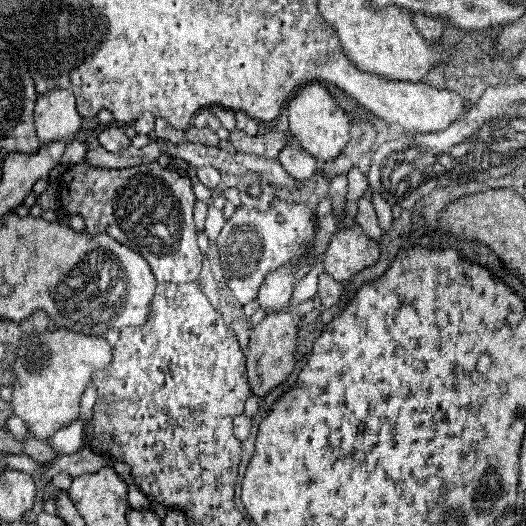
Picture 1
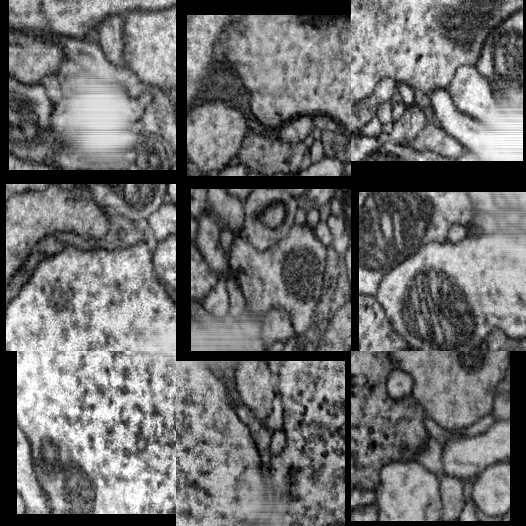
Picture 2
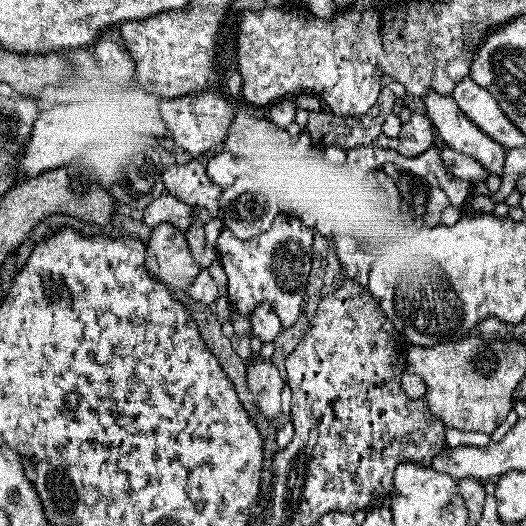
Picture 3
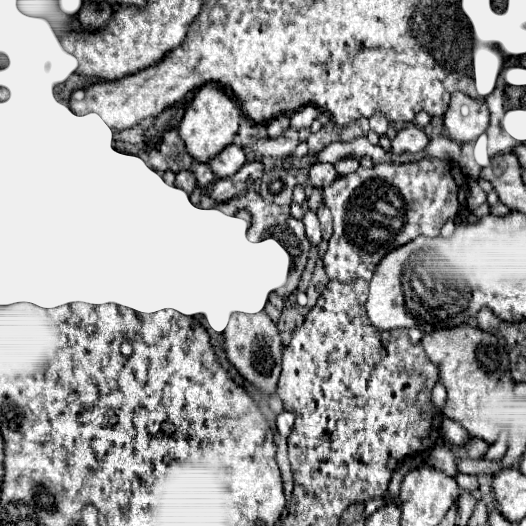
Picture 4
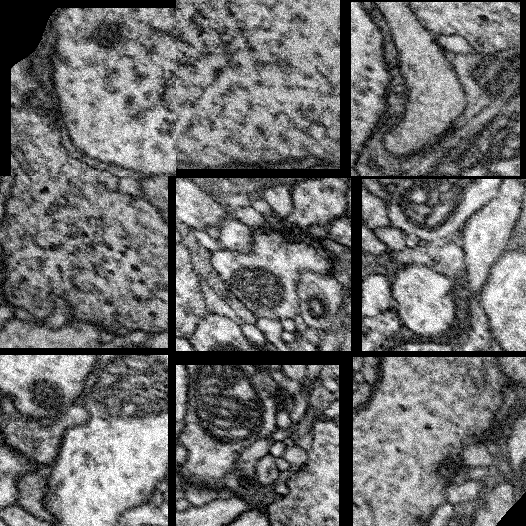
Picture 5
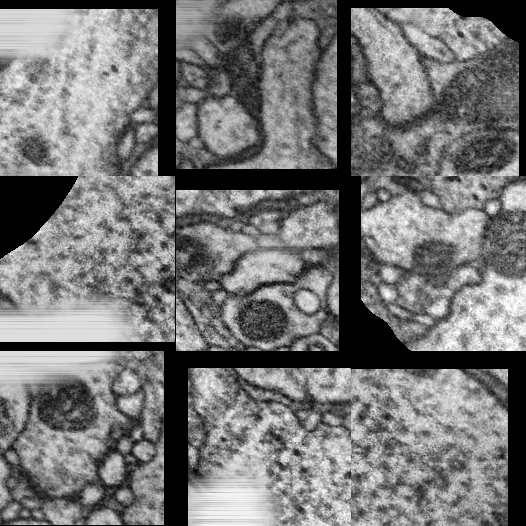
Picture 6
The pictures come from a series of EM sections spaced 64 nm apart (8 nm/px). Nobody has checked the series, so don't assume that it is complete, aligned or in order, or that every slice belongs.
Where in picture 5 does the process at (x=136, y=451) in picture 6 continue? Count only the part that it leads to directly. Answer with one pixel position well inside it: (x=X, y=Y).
(x=296, y=456)

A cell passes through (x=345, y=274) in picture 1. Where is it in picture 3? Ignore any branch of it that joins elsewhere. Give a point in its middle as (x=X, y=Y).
(x=169, y=260)

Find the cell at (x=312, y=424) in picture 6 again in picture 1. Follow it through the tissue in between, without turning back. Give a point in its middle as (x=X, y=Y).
(x=240, y=423)

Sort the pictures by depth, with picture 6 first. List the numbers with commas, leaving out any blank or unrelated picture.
6, 4, 1, 5, 2, 3

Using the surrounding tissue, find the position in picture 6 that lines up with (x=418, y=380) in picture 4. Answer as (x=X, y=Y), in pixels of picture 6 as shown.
(x=449, y=185)

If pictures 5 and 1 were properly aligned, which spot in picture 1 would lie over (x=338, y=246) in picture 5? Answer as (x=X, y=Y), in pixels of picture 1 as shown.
(x=321, y=213)

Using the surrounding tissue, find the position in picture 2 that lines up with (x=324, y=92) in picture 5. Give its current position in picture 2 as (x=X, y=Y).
(x=92, y=309)

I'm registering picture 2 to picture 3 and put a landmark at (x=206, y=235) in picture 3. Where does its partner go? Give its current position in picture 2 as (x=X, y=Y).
(x=222, y=249)

